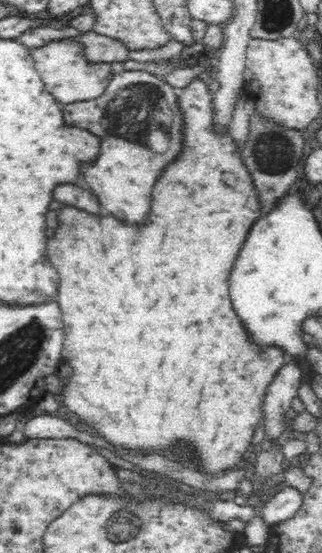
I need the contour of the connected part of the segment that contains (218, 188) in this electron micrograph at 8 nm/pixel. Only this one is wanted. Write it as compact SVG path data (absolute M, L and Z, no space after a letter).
M194 77L187 86L174 87L174 90L177 105L183 114L184 148L182 148L182 154L174 162L170 162L162 172L162 176L158 178L152 190L152 208L146 222L142 226L128 226L107 213L95 216L70 206L58 210L58 228L54 232L54 238L48 240L47 254L60 277L57 294L62 308L64 334L66 334L62 356L74 368L74 374L70 378L72 384L62 386L60 395L63 396L64 406L74 412L78 418L94 426L102 434L100 438L104 438L106 442L128 444L124 448L132 448L132 450L158 450L158 452L166 452L166 450L172 452L176 448L176 442L184 442L184 444L190 442L188 446L194 448L192 453L196 459L196 465L199 465L207 476L214 476L240 463L244 452L251 444L256 426L263 418L262 406L268 385L288 359L282 348L258 345L248 337L250 333L246 333L246 327L234 312L230 294L228 294L228 278L230 278L234 260L246 240L250 226L264 214L252 175L248 173L246 165L242 162L240 148L232 140L229 131L216 131L214 127L212 93L206 82Z

